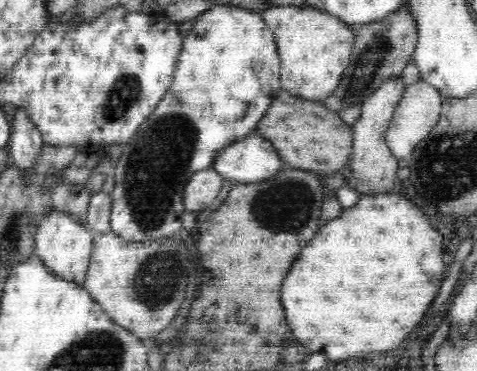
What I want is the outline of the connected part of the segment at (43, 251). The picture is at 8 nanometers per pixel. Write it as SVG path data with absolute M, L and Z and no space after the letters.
M54 209L40 222L35 234L36 256L59 278L82 287L89 268L94 237L94 232L89 228L86 229L82 223L78 223L72 215Z

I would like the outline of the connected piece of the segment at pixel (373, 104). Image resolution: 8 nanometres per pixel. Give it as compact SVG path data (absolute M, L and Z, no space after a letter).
M401 77L392 78L380 85L361 102L359 119L353 124L353 153L350 158L350 180L348 184L358 192L390 193L398 172L398 159L390 152L385 141L395 107L403 96L407 85Z

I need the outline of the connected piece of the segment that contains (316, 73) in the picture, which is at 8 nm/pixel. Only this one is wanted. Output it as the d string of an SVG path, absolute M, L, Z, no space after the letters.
M273 6L260 12L274 35L281 60L281 86L292 96L310 101L328 98L350 64L354 30L332 14L310 7Z

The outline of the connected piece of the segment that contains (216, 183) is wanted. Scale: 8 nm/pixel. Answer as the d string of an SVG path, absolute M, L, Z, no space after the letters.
M212 168L194 173L183 192L185 211L196 214L199 213L198 210L190 210L189 208L210 206L218 198L224 181L223 176Z

